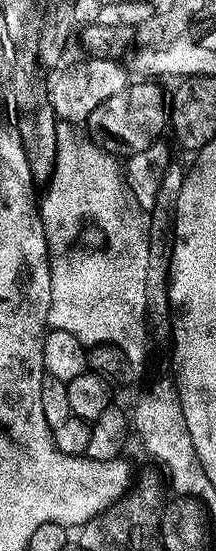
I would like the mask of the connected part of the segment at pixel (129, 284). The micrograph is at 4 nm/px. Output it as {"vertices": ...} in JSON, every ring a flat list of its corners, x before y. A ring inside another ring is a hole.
{"vertices":[[67,122,58,125,55,169,50,180,46,181,47,193,44,196,42,193,39,200,39,216,45,230,51,279,47,328,65,330,65,334,73,334,73,338,77,338,84,346,112,344,127,355,128,365,135,366,147,356,149,324,145,274,151,257,148,221,129,199,120,161,99,145,91,143,90,139,71,132,71,128,72,125]]}

